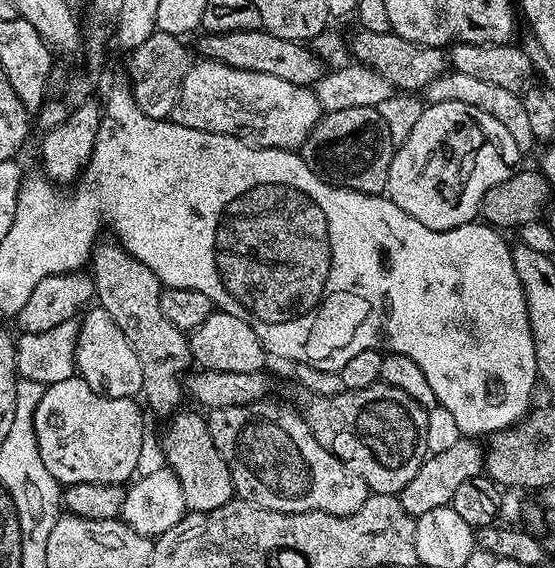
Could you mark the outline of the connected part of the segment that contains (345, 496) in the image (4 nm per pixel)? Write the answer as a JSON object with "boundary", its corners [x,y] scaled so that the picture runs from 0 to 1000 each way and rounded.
{"boundary":[[[474,701],[463,711],[387,718],[375,745],[382,778],[414,829],[427,879],[499,901],[582,901],[632,908],[656,891],[667,857],[634,835],[562,764],[542,724]]]}

